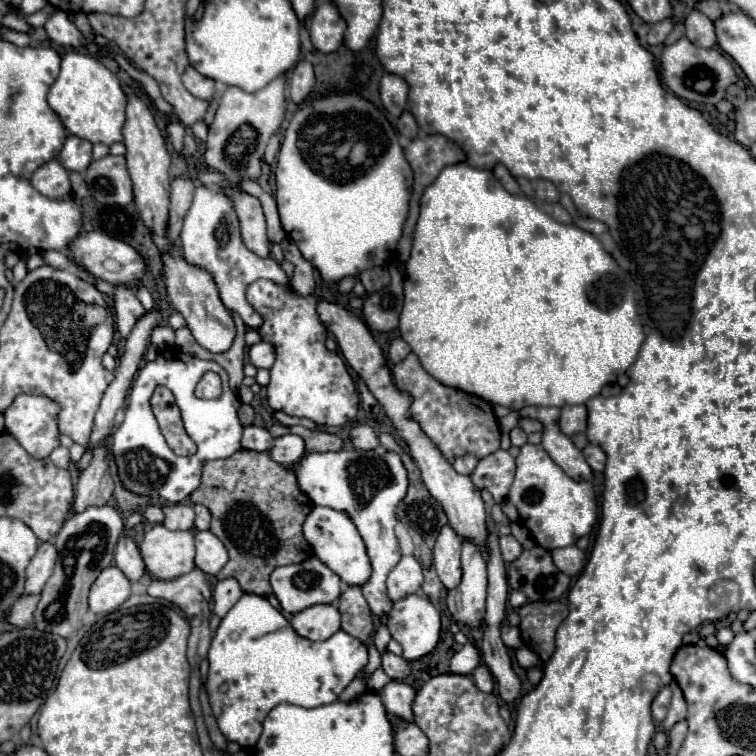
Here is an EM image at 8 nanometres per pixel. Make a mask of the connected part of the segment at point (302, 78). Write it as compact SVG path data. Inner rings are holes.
M303 60L293 68L291 80L289 80L289 96L295 104L301 104L315 88L315 74L311 62Z

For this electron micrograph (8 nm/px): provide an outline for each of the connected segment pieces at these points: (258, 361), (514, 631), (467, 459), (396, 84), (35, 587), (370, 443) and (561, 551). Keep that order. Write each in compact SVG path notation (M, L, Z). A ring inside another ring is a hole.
M259 342L249 348L249 362L255 368L271 368L271 364L275 362L275 350L267 342Z
M505 624L505 626L501 628L501 640L503 640L505 646L511 648L511 650L517 650L517 648L523 646L523 642L521 642L521 634L519 634L519 628L509 626L509 624Z
M461 456L459 460L453 462L453 468L455 468L455 472L469 476L475 470L475 464L477 464L475 456Z
M383 74L381 78L381 102L385 110L393 116L399 118L401 112L407 106L407 82L395 74Z
M43 542L27 566L27 580L25 580L25 594L39 594L43 584L49 580L53 566L55 566L55 546L51 542Z
M357 424L357 426L351 430L349 438L351 438L353 446L355 446L355 448L361 448L361 450L373 450L373 448L379 444L373 428L367 426L367 424Z
M577 546L555 548L555 550L551 550L551 556L555 560L555 566L561 572L567 572L567 576L577 576L583 570L585 558L587 558L587 554L583 550L579 550Z

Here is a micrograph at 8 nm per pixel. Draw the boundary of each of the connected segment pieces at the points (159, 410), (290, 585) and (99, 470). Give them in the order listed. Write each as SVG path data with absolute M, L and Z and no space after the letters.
M165 388L165 392L155 392L151 396L151 408L153 408L153 414L159 422L159 428L165 436L169 448L179 456L193 454L197 450L195 442L187 436L187 432L183 428L181 412L179 412L179 406L175 404L171 390Z
M315 556L289 566L279 566L271 572L271 586L273 592L281 604L281 608L289 614L297 614L309 606L315 604L331 604L341 594L341 580L335 572L331 572L323 562L319 562Z
M103 446L93 450L93 462L75 484L73 512L83 512L91 506L105 506L111 500L113 480L105 456L107 452L103 452Z

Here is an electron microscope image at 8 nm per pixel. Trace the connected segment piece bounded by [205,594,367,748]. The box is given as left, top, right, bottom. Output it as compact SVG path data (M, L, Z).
M243 594L239 602L221 620L219 630L213 636L207 658L209 658L209 674L205 686L207 686L213 716L217 718L217 726L227 740L237 742L243 748L251 748L255 746L261 734L261 724L265 716L277 704L287 702L303 708L315 708L315 706L335 702L343 692L343 688L367 664L367 648L363 642L359 642L357 638L349 636L343 630L335 632L331 638L323 642L301 638L291 628L287 618L267 602L267 598L257 594Z

